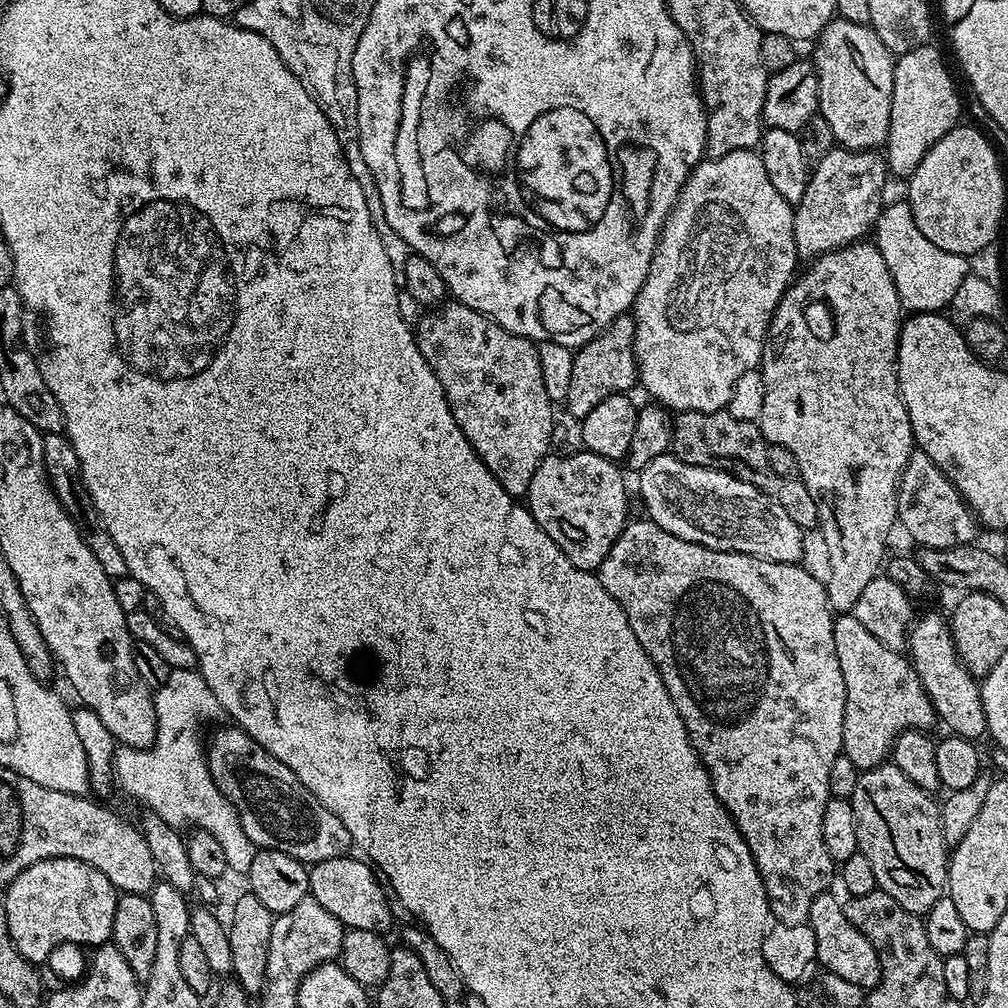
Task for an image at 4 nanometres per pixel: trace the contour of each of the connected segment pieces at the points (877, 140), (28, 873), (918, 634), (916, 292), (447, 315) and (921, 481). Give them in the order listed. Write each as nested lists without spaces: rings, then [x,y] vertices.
[[[833,18],[816,37],[814,47],[820,87],[818,115],[830,122],[837,145],[857,150],[887,145],[896,65],[892,53],[882,46],[882,38],[868,24]]]
[[[58,856],[34,862],[3,893],[6,926],[14,946],[31,964],[43,965],[48,955],[60,943],[99,946],[112,939],[114,906],[118,893],[102,874],[81,860]]]
[[[928,612],[925,616],[917,615],[908,634],[906,652],[926,690],[926,694],[931,698],[932,705],[936,707],[937,717],[942,721],[942,724],[944,720],[945,726],[948,727],[947,731],[973,742],[979,741],[979,736],[983,737],[988,730],[986,710],[982,706],[982,698],[980,697],[980,684],[977,677],[971,676],[964,669],[964,663],[958,658],[956,647],[952,641],[949,621],[945,617],[943,620],[936,612]]]
[[[906,202],[885,203],[881,207],[880,216],[874,225],[874,243],[882,258],[886,258],[886,270],[890,270],[890,278],[894,278],[900,307],[909,313],[947,309],[954,294],[958,294],[958,286],[962,286],[964,279],[970,275],[969,257],[950,254],[950,250],[934,246],[934,242],[930,242],[930,238],[918,230],[912,207]]]
[[[459,302],[448,303],[425,311],[428,313],[414,324],[418,350],[422,358],[426,358],[430,370],[434,370],[454,414],[454,422],[458,422],[478,458],[482,458],[490,474],[502,482],[502,490],[517,498],[527,497],[530,478],[534,478],[534,470],[549,455],[551,448],[548,447],[552,444],[554,401],[547,396],[543,386],[538,347],[533,341],[506,330],[470,306]]]
[[[914,450],[900,475],[900,488],[896,491],[896,514],[899,527],[905,528],[920,548],[953,548],[959,544],[973,543],[977,538],[978,521],[971,508],[954,487],[930,462],[926,453]]]

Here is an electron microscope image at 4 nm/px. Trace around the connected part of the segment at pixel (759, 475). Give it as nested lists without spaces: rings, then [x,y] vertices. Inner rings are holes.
[[[728,410],[679,413],[672,430],[671,454],[682,462],[699,468],[731,470],[739,480],[750,482],[750,486],[778,501],[782,510],[786,510],[786,514],[790,514],[790,518],[794,518],[800,528],[815,529],[820,522],[820,511],[816,499],[812,497],[812,491],[799,478],[782,478],[782,474],[774,474],[768,461],[769,443],[758,434],[757,421],[739,420],[730,413]]]

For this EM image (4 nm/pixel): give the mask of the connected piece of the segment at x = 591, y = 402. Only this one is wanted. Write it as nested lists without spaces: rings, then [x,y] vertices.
[[[625,314],[619,316],[607,328],[585,339],[584,343],[575,349],[569,394],[566,399],[570,415],[582,418],[590,414],[590,410],[594,410],[598,402],[611,396],[631,393],[631,388],[637,387],[636,354],[632,350],[635,337],[636,321],[631,315]]]

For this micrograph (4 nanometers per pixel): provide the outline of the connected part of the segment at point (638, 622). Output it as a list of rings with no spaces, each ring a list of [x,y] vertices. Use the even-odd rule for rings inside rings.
[[[642,518],[642,520],[635,520],[633,519],[624,525],[624,528],[620,531],[620,536],[614,542],[614,546],[610,546],[610,554],[606,554],[606,558],[600,563],[598,575],[602,586],[606,590],[606,594],[610,594],[610,598],[614,598],[614,602],[618,602],[622,606],[622,610],[628,616],[630,630],[634,630],[634,638],[638,638],[638,642],[642,642],[642,650],[646,650],[650,662],[654,662],[654,666],[658,670],[658,674],[662,678],[670,698],[674,698],[674,706],[678,706],[678,714],[682,714],[682,722],[686,726],[688,737],[694,746],[694,750],[700,755],[700,760],[704,763],[704,769],[708,772],[714,794],[720,799],[722,806],[728,811],[733,822],[736,823],[736,828],[742,834],[746,846],[750,846],[750,854],[758,866],[760,877],[764,883],[764,889],[768,895],[768,907],[771,915],[782,923],[808,923],[810,902],[814,902],[814,898],[818,894],[829,891],[830,885],[828,883],[834,880],[834,862],[830,858],[830,854],[826,854],[826,842],[822,842],[822,810],[826,810],[826,802],[832,796],[832,791],[830,790],[830,765],[834,763],[834,758],[838,758],[842,754],[844,747],[842,742],[842,718],[844,717],[844,707],[846,706],[846,686],[842,682],[842,666],[838,666],[836,639],[834,638],[834,626],[832,625],[834,613],[832,607],[828,605],[828,589],[825,581],[821,577],[819,580],[814,573],[807,572],[802,566],[803,563],[800,562],[787,564],[786,562],[763,560],[757,556],[742,554],[741,552],[714,550],[701,544],[683,541],[682,538],[667,533],[661,526],[656,525],[652,519]]]

